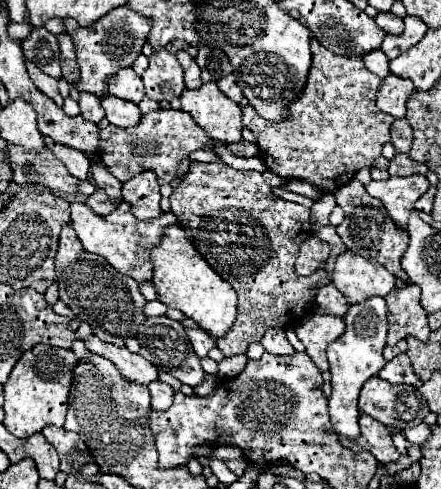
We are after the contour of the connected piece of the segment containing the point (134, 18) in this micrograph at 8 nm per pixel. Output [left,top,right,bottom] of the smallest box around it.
[63,5,151,97]

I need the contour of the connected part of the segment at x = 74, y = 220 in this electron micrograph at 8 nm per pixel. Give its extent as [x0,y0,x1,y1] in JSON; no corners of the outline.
[71,203,177,283]

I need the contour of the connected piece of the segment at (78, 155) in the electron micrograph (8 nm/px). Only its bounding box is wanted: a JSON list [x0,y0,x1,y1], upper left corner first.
[43,137,91,179]

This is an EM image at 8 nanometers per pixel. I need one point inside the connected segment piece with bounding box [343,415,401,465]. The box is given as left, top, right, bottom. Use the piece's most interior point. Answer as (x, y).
(375, 438)

